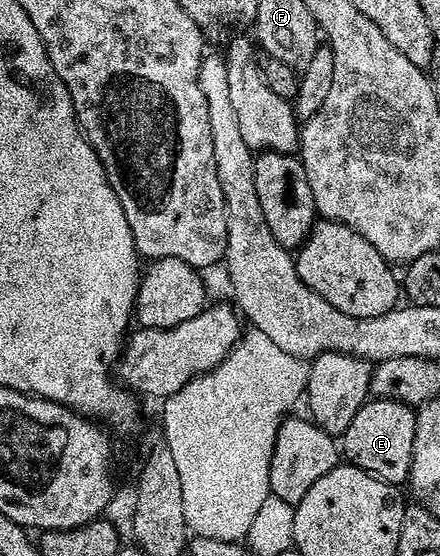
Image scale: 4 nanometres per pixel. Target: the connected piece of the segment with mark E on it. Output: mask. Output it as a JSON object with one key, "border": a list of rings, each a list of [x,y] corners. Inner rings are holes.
{"border":[[[381,397],[369,399],[358,411],[358,415],[350,419],[350,427],[346,427],[343,437],[339,438],[338,445],[342,450],[343,460],[382,479],[387,485],[403,486],[408,480],[414,455],[415,426],[413,406]]]}

